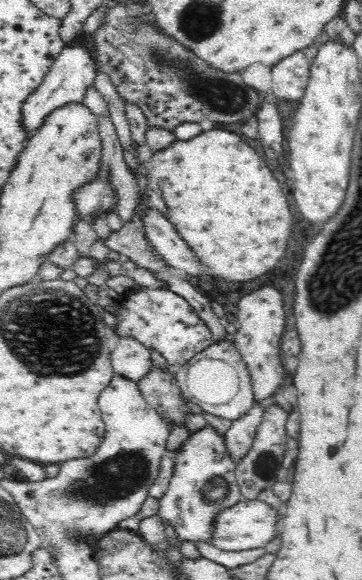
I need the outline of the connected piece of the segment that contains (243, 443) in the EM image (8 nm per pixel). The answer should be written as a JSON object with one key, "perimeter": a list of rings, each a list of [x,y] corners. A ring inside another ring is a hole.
{"perimeter":[[[256,402],[245,416],[232,422],[231,429],[225,434],[224,445],[226,453],[236,465],[251,450],[255,434],[263,420],[264,410],[263,406]]]}

